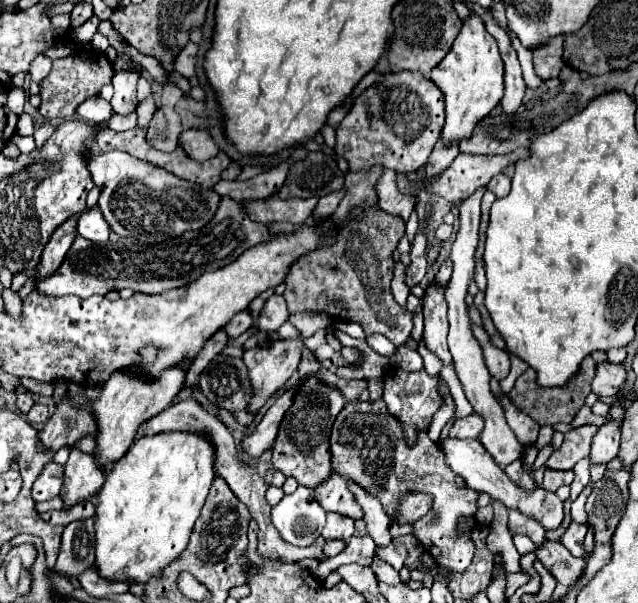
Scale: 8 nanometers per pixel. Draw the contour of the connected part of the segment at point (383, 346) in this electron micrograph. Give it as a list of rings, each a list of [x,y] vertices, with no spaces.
[[[372,334],[372,336],[366,336],[366,342],[372,350],[376,350],[378,354],[386,356],[386,358],[392,358],[396,354],[396,346],[382,334]]]

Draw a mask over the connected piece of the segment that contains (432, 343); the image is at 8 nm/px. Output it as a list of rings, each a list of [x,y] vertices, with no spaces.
[[[426,288],[424,296],[424,344],[434,352],[444,366],[452,366],[450,350],[446,348],[446,298],[444,288]]]

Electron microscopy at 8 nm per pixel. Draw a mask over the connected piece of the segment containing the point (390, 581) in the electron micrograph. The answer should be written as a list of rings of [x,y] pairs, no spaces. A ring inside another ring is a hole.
[[[374,556],[372,561],[372,570],[376,574],[378,581],[384,582],[388,585],[398,585],[402,583],[399,572],[396,571],[391,565],[380,560],[378,556]]]

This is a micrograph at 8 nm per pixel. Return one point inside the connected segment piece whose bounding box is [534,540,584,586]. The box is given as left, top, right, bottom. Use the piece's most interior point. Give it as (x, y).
(557, 560)

